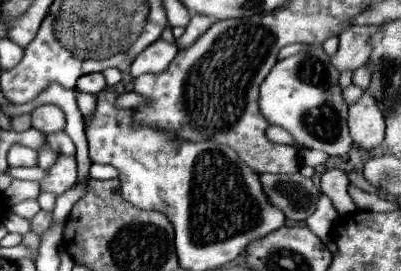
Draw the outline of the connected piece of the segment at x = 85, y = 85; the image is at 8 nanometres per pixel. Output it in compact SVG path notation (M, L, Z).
M85 74L85 76L81 76L81 78L77 80L77 88L79 88L81 92L89 92L89 94L97 94L97 92L101 92L105 86L107 86L107 84L105 84L103 74Z

